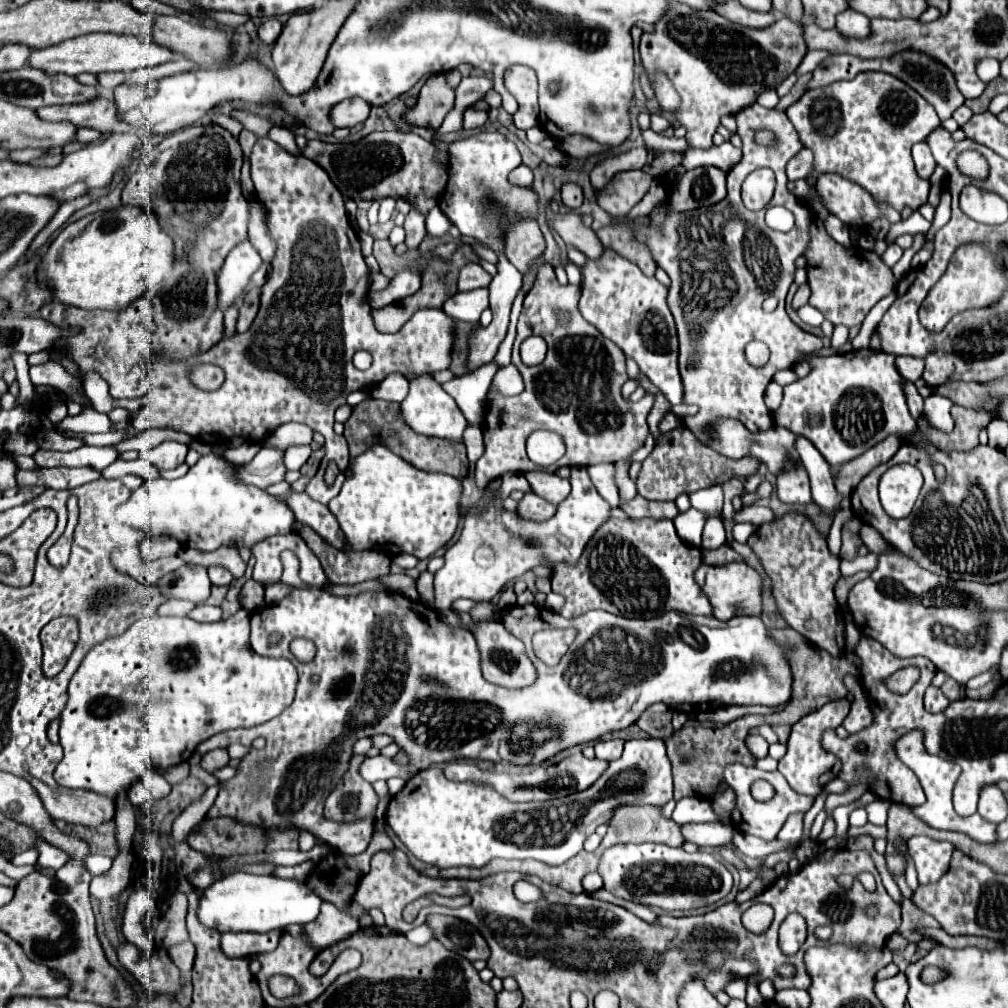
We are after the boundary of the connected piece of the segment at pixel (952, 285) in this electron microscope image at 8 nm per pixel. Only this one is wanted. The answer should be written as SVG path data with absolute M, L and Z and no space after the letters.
M966 245L960 247L946 273L940 277L940 281L930 289L927 297L923 301L918 317L920 323L926 329L940 331L958 311L966 309L976 309L976 307L986 307L994 303L1006 289L1006 277L1002 275L1000 267L996 265L996 259L982 247L982 245Z

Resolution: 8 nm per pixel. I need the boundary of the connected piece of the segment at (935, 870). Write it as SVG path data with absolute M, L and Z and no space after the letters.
M920 835L908 839L908 849L916 863L918 881L934 883L948 871L954 845L948 841L934 841L930 837Z

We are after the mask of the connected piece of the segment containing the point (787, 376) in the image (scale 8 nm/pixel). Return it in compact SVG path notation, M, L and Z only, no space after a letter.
M792 368L778 371L773 377L773 381L781 387L784 387L796 380L798 380L798 377Z

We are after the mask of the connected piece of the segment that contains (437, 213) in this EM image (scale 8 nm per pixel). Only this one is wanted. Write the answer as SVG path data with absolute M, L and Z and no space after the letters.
M434 207L434 211L428 213L428 217L426 217L426 231L428 231L430 237L444 237L444 235L448 235L450 227L452 227L452 223L442 213L440 207Z

